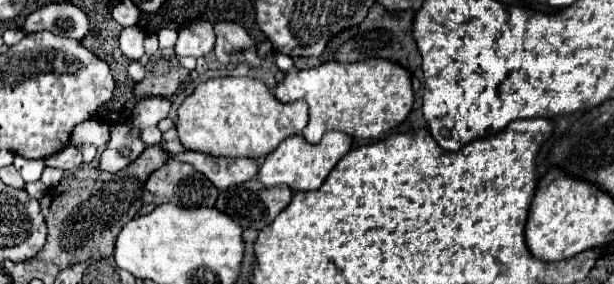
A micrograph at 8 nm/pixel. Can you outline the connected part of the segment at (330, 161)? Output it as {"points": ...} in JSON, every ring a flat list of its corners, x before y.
{"points":[[327,131,323,135,323,139,319,143,315,143,315,145,305,141,301,135,287,137,283,143,279,143,279,147,275,151,271,151,265,157,265,161,261,165,261,171,257,173,257,179,263,181,267,187,275,187,275,185,285,183,293,191,319,189,323,185,323,181,327,179,327,175,347,155,347,151,351,149,351,143,353,143,353,139,343,131]]}

